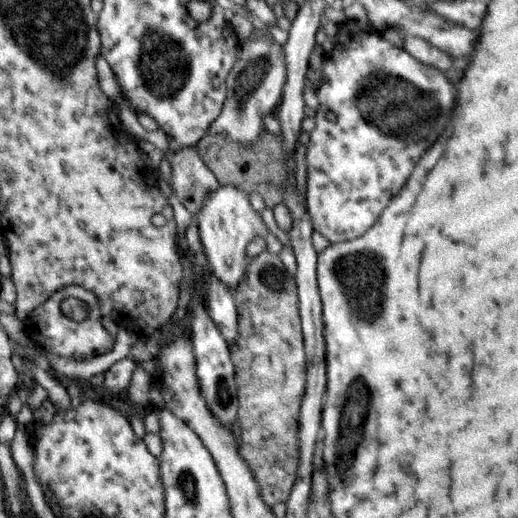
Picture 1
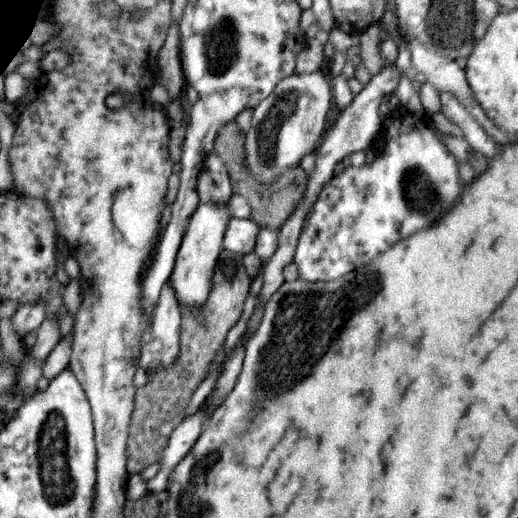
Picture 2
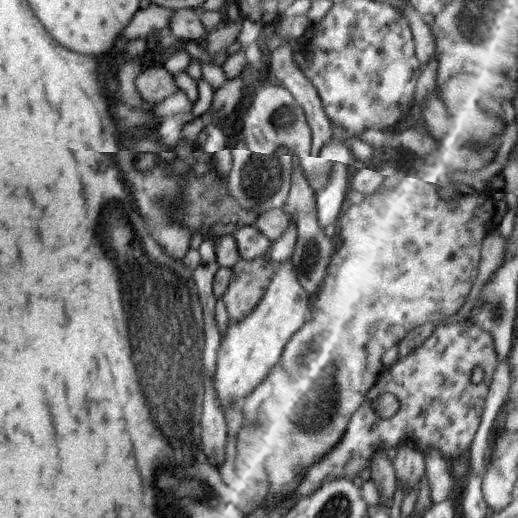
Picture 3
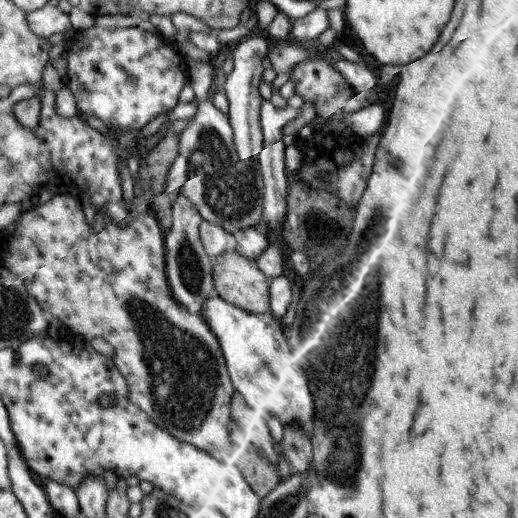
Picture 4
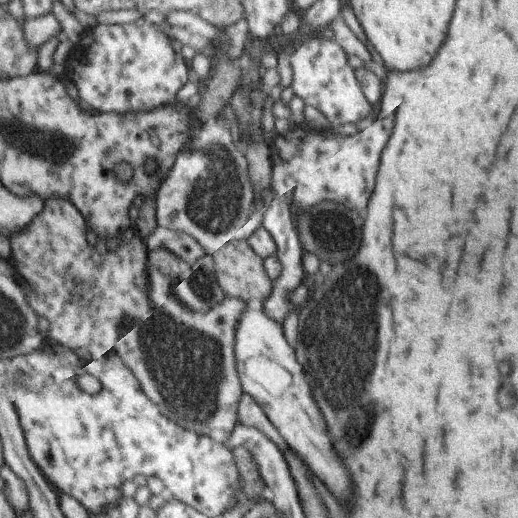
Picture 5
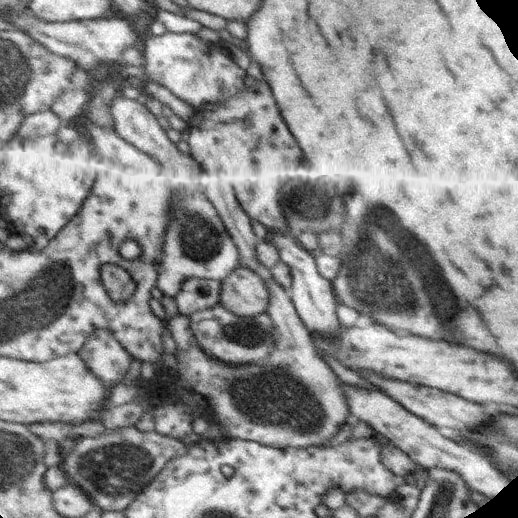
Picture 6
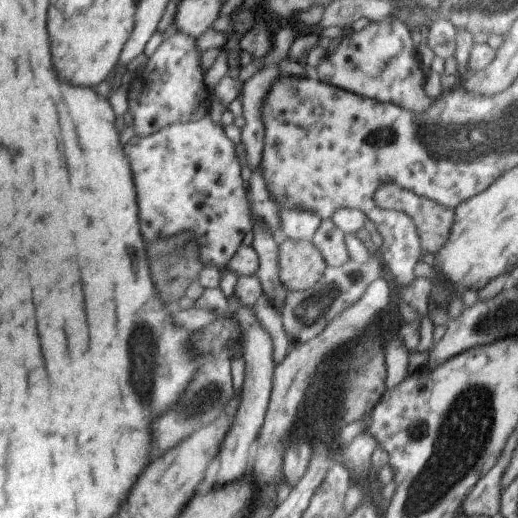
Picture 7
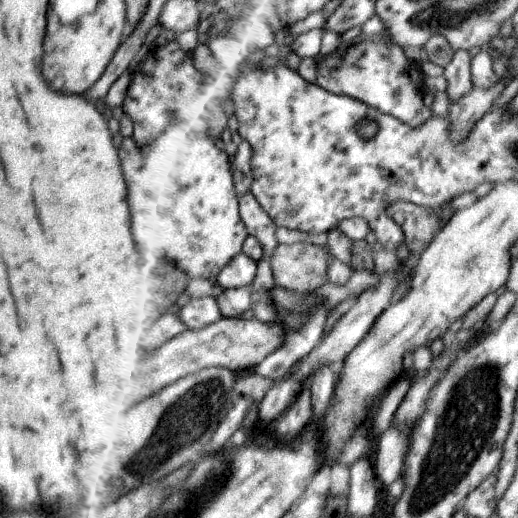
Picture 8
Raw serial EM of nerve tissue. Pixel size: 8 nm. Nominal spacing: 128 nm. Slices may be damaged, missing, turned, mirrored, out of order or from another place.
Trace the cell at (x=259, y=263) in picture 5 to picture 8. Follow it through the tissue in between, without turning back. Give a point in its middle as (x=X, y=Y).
(x=299, y=268)

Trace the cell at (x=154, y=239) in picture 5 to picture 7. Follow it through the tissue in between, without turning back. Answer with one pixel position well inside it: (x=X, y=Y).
(x=329, y=241)

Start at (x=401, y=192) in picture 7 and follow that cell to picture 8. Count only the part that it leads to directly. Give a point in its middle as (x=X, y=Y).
(x=418, y=224)

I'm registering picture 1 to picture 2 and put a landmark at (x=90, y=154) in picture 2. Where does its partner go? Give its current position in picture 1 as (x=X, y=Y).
(x=92, y=232)

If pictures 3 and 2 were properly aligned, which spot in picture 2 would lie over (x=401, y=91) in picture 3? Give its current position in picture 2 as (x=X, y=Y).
(x=192, y=40)

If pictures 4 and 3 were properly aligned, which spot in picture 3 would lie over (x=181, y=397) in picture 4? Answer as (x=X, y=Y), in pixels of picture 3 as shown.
(x=310, y=403)

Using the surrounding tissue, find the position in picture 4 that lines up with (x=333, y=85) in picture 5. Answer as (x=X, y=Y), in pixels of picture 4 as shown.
(x=330, y=88)

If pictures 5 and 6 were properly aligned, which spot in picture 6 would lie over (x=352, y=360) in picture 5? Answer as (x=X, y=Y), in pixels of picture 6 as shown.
(x=399, y=285)

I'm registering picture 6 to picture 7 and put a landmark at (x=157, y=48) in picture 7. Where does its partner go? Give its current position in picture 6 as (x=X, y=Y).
(x=188, y=34)

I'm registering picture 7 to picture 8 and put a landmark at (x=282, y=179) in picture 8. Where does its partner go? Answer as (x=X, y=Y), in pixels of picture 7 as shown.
(x=284, y=173)

